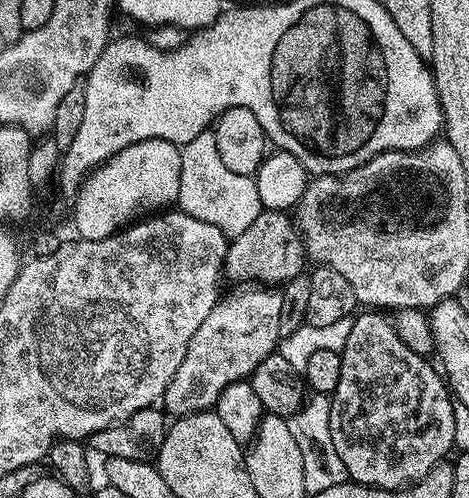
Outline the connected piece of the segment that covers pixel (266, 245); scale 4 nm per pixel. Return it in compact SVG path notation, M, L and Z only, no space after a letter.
M262 211L245 229L245 233L234 236L227 245L227 261L225 264L225 275L231 283L238 284L264 284L264 285L284 285L298 275L304 274L305 266L308 265L306 246L303 244L303 235L299 230L296 220L286 211Z

